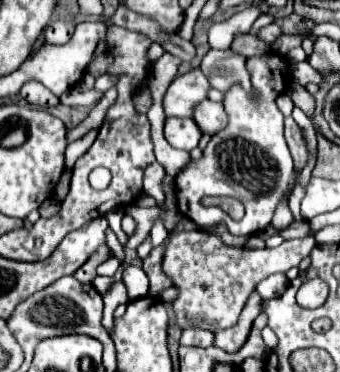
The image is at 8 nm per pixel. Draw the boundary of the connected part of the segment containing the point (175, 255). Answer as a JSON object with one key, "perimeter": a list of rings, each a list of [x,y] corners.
{"perimeter":[[[201,230],[171,232],[161,268],[171,280],[173,288],[177,288],[177,296],[173,300],[177,328],[199,328],[209,332],[231,328],[237,324],[245,300],[251,296],[255,286],[271,274],[285,274],[293,266],[299,266],[299,262],[309,256],[315,244],[315,238],[307,236],[299,240],[287,240],[277,248],[251,250],[245,246],[227,246],[219,236]]]}

